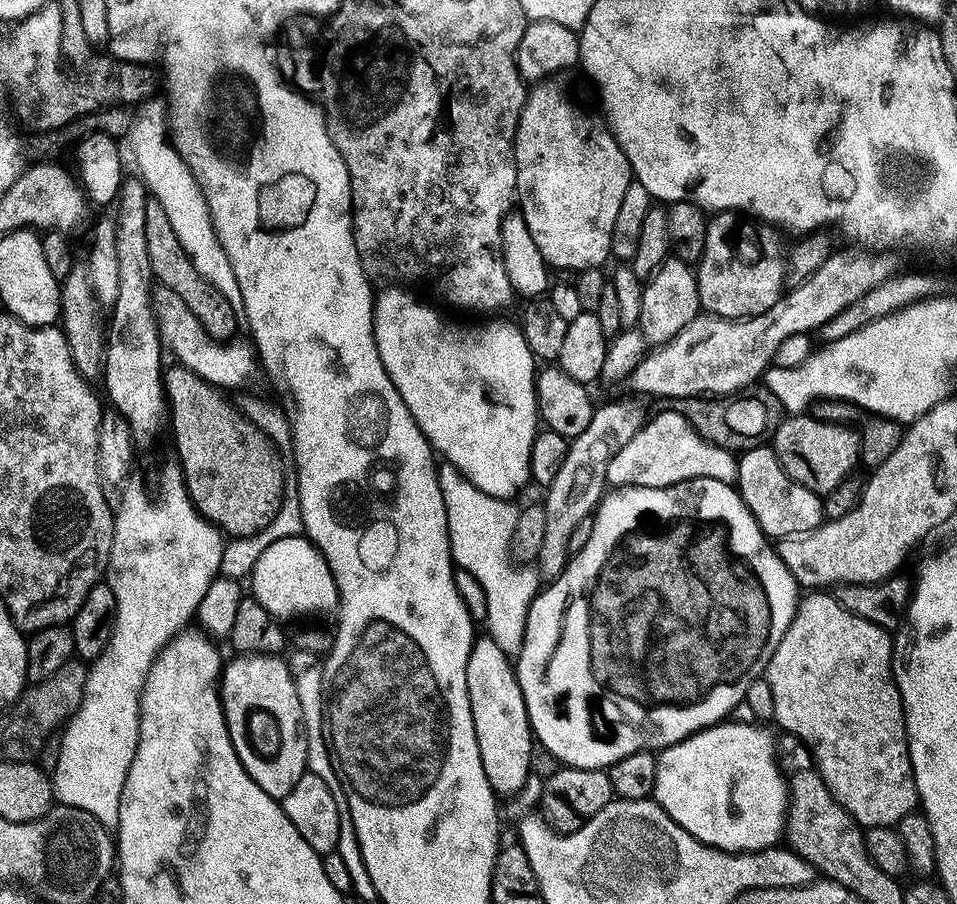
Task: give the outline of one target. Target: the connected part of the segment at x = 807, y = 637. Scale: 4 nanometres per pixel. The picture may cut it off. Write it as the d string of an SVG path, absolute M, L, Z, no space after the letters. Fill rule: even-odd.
M816 590L808 597L799 601L794 618L782 634L782 642L774 650L766 669L766 679L770 682L770 690L774 694L774 720L784 727L783 731L789 736L797 736L808 748L812 756L812 762L820 772L822 782L830 790L830 794L848 813L853 816L856 823L864 828L882 826L890 828L897 824L906 814L910 814L918 804L916 794L916 779L910 762L910 750L908 749L908 735L906 734L906 722L904 721L904 703L900 697L900 691L896 685L896 679L892 673L892 649L894 647L893 637L886 629L879 628L874 622L851 613L846 607L836 600L835 595L824 590Z

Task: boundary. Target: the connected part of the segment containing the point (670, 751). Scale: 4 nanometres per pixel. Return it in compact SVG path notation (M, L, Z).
M728 723L701 728L659 753L654 799L682 830L723 852L757 852L777 847L788 814L788 786L776 758L776 740L759 723Z

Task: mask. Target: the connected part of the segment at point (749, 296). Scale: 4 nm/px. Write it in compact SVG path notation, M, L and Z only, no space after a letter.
M715 213L706 230L706 250L694 268L701 309L727 320L744 320L748 316L766 314L786 288L786 243L783 238L771 224L747 214Z

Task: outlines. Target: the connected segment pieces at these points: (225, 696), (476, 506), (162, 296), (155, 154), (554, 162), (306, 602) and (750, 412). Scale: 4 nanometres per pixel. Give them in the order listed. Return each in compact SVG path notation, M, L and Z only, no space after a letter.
M253 652L251 654L236 654L233 655L233 657L233 660L230 661L229 664L227 661L227 663L223 665L222 677L220 679L220 702L224 706L224 720L228 723L230 742L234 746L234 750L246 770L246 774L250 774L250 778L254 778L254 782L258 782L258 786L262 786L262 790L266 790L266 794L270 794L270 798L283 801L284 796L290 794L290 790L294 790L294 786L298 786L300 779L308 772L308 738L304 731L302 706L298 702L296 678L289 670L287 659L285 659L283 655Z
M447 462L439 465L438 482L442 486L442 502L446 502L448 537L455 567L465 568L484 591L484 616L488 619L486 635L498 642L498 647L508 657L515 658L522 650L532 600L542 587L537 569L521 566L514 559L512 539L520 508L508 501L511 499L478 490L463 472Z
M156 284L151 293L152 317L156 320L156 330L161 345L177 356L179 363L194 374L198 374L207 384L214 384L221 390L240 388L255 372L258 372L258 357L251 343L243 344L240 338L231 342L211 340L204 330L202 322L186 310L186 302L166 286Z
M149 98L135 109L134 115L130 141L132 140L132 156L136 159L136 168L140 171L137 172L139 179L143 180L151 197L162 202L162 210L166 210L166 218L170 218L170 226L174 226L174 234L178 234L178 242L182 242L182 250L186 250L186 254L194 262L198 274L202 274L202 278L206 278L206 282L218 286L218 290L222 290L222 294L226 294L230 306L234 306L238 310L243 309L242 290L238 290L238 278L234 278L234 270L230 270L230 262L216 237L204 191L200 188L200 183L196 181L196 175L192 173L188 163L180 157L179 149L170 139L170 113L165 101L160 98Z
M549 78L533 88L536 89L527 93L516 131L519 215L524 217L538 250L542 250L542 258L553 269L600 268L612 256L610 234L614 234L614 222L622 207L626 186L634 183L632 167L605 117L599 111L584 108L584 100L574 85L567 84L564 78Z
M303 535L271 543L252 568L250 581L251 595L277 618L312 616L315 612L335 613L340 602L330 566L324 561L320 549Z
M763 386L757 387L756 390L757 397L740 394L735 398L709 398L706 396L678 398L674 401L674 410L678 414L682 414L682 418L686 418L686 422L690 422L690 426L699 436L736 454L741 450L761 447L765 443L770 429L779 424L782 419L782 407L778 398L771 395Z

